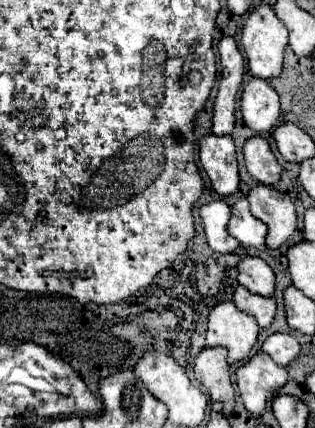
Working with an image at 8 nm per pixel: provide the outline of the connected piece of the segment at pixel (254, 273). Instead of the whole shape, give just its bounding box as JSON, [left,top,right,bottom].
[238,256,274,298]

